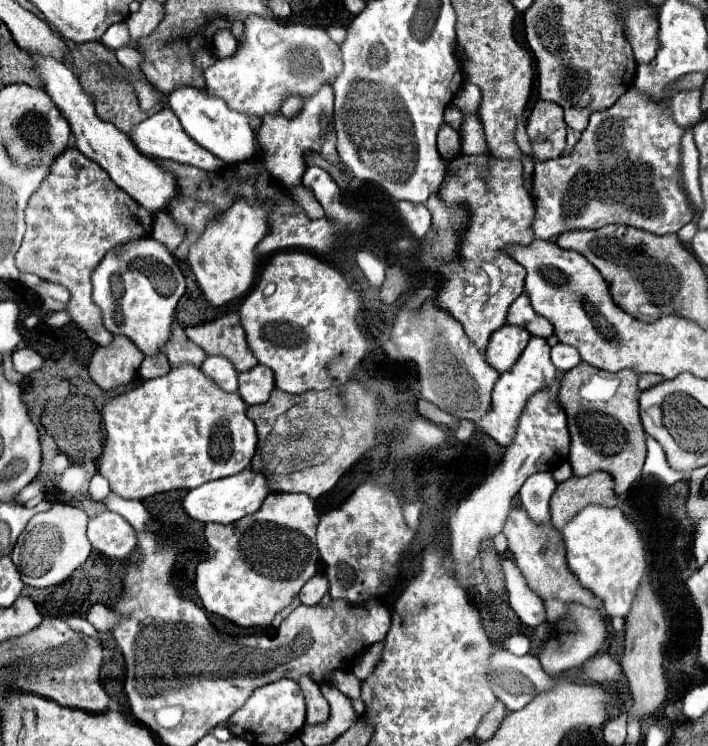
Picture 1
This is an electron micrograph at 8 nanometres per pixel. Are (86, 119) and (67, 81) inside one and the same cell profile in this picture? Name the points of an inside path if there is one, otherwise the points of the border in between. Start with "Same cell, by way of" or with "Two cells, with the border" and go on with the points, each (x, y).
Same cell, by way of (71, 107)

